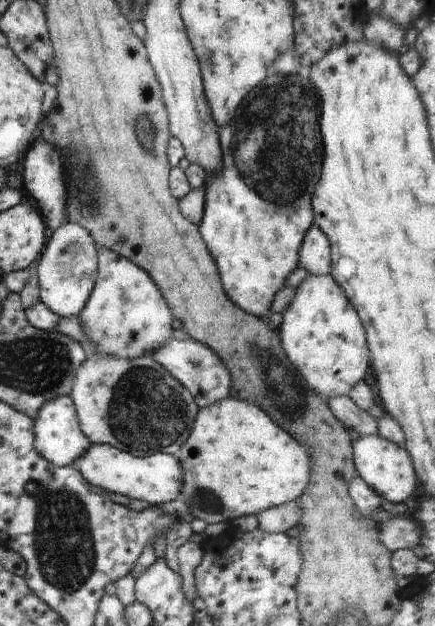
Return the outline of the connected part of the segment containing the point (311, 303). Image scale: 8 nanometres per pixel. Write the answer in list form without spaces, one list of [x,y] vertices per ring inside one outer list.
[[[306,274],[303,282],[296,287],[290,305],[284,310],[278,330],[284,357],[299,371],[300,378],[308,389],[326,396],[327,399],[347,395],[354,385],[363,379],[366,369],[371,365],[362,321],[358,319],[354,306],[330,274]]]

